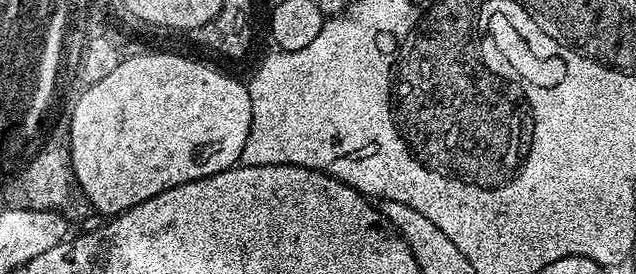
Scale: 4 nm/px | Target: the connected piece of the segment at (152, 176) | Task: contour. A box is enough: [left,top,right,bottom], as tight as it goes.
[71,53,251,215]

